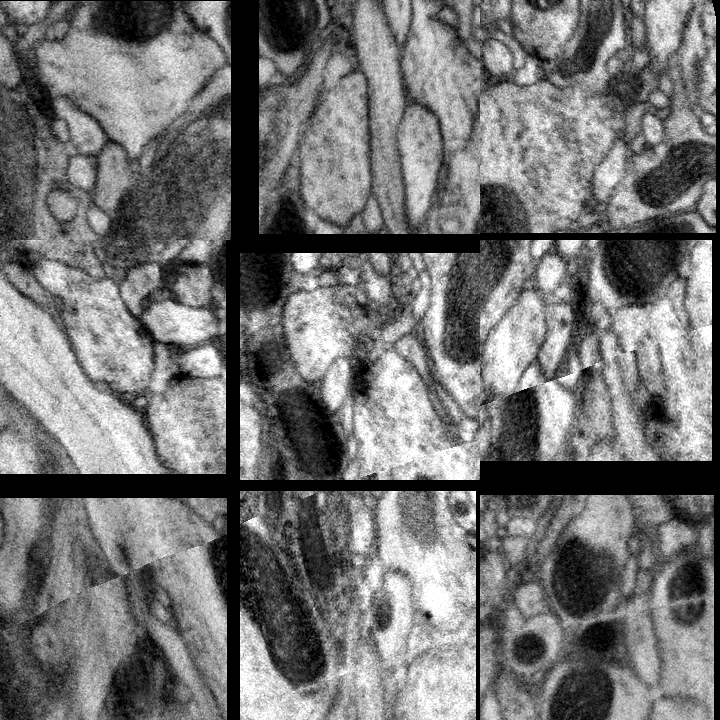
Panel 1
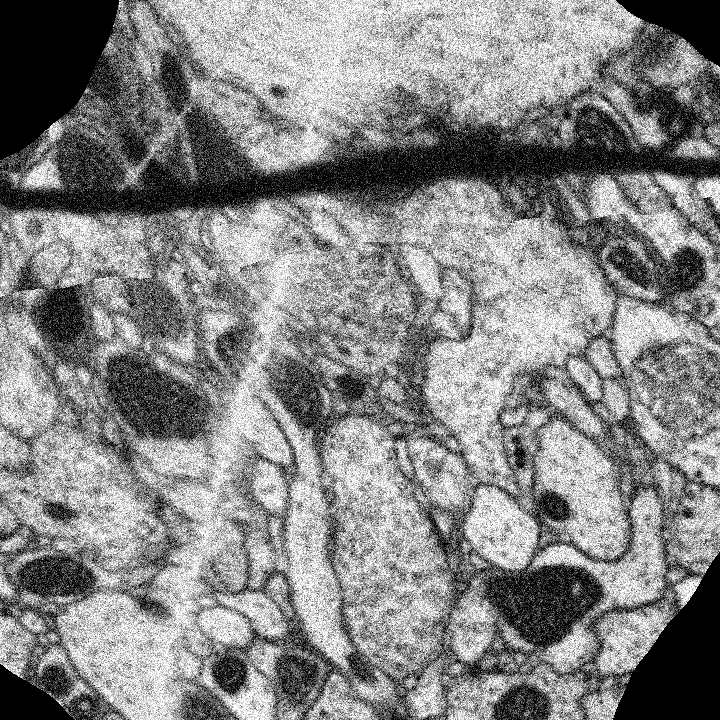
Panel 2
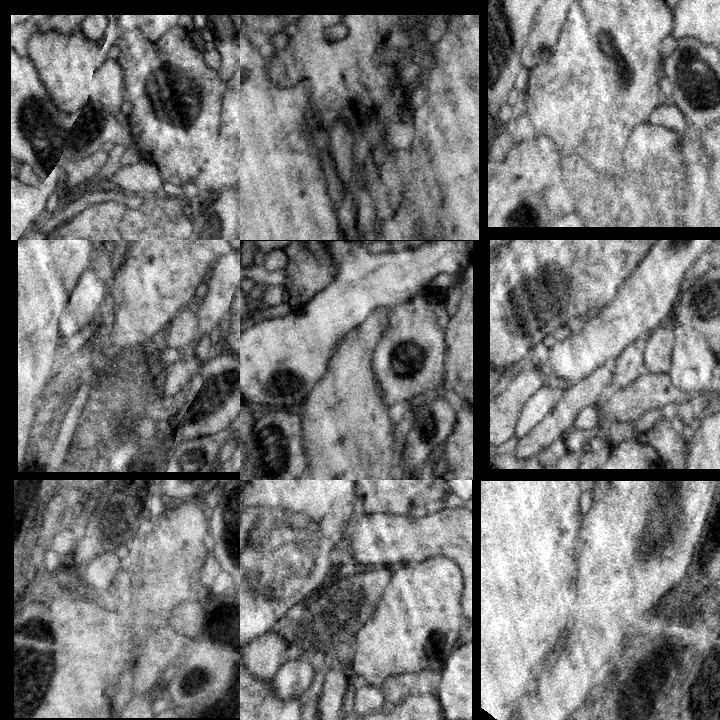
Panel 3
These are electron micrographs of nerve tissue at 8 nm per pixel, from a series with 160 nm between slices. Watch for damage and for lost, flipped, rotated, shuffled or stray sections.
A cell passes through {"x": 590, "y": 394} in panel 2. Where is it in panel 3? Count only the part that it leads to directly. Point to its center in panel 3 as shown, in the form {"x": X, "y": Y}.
{"x": 291, "y": 682}

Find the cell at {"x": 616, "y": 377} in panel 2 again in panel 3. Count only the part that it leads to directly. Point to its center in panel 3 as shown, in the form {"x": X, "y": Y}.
{"x": 263, "y": 656}

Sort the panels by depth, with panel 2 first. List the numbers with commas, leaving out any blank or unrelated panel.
2, 3, 1

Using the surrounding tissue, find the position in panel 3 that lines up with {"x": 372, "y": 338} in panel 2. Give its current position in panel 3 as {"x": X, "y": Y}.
{"x": 139, "y": 369}

